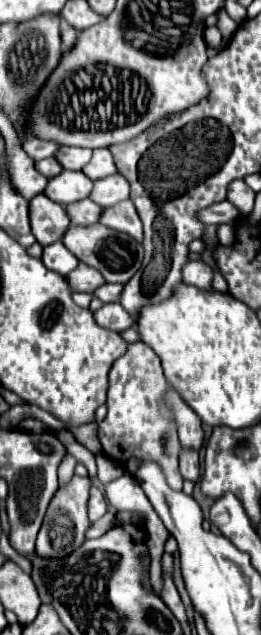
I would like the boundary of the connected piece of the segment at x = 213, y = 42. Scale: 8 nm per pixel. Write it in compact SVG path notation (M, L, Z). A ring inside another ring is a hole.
M208 27L208 29L204 31L204 41L206 41L206 45L208 45L210 49L216 49L216 47L222 43L222 35L220 35L220 31L218 31L216 27Z

